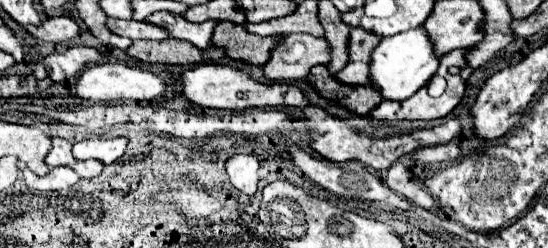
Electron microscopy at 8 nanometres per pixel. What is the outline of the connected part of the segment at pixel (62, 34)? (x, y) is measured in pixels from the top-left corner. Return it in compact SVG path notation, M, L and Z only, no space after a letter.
M70 16L48 18L42 22L42 26L26 26L26 30L44 42L70 42L80 32L76 20Z

